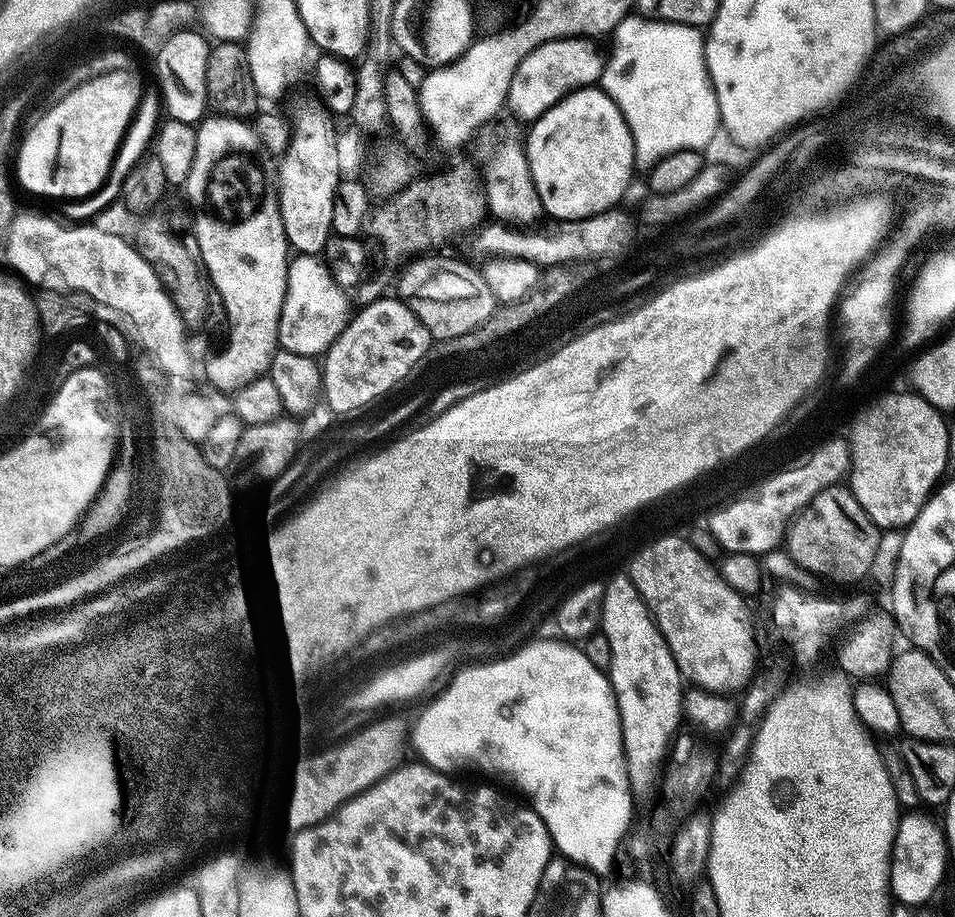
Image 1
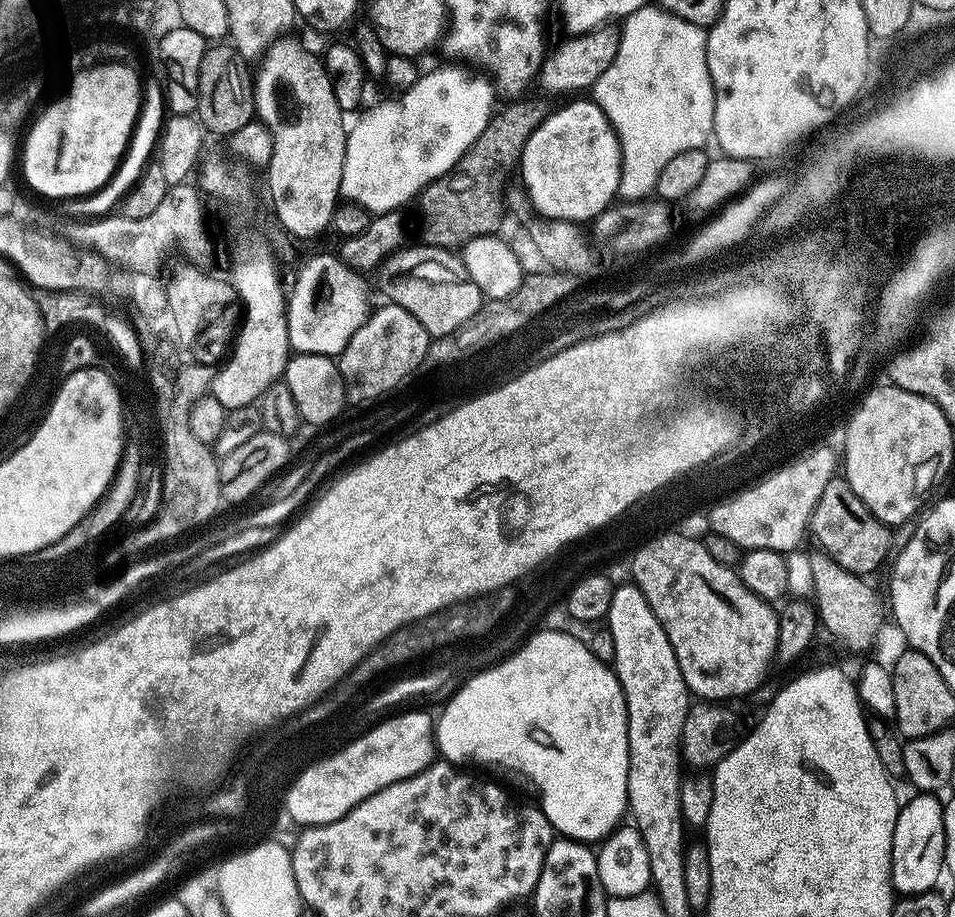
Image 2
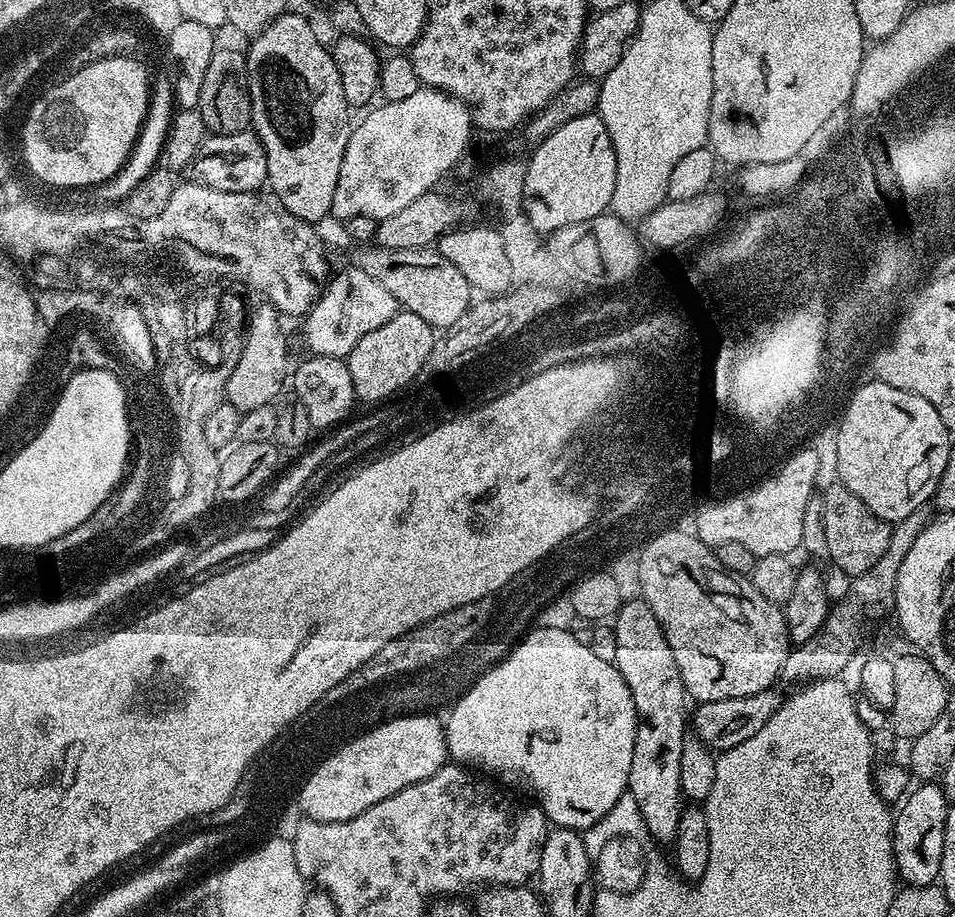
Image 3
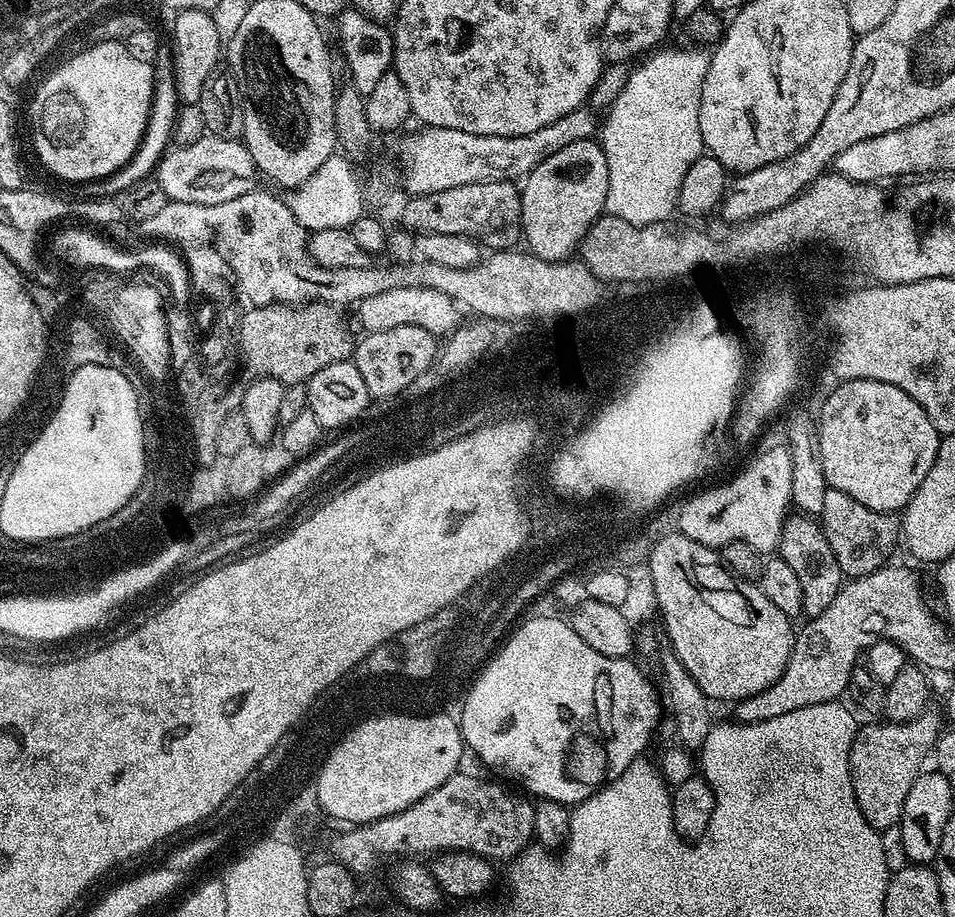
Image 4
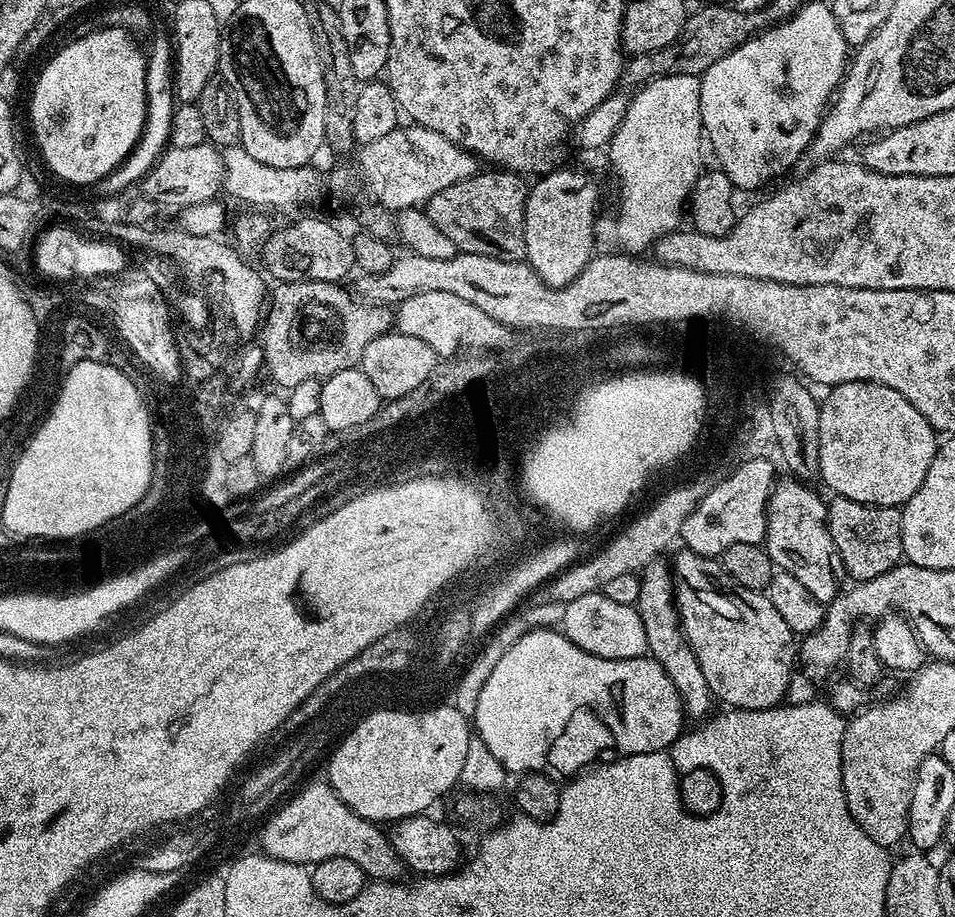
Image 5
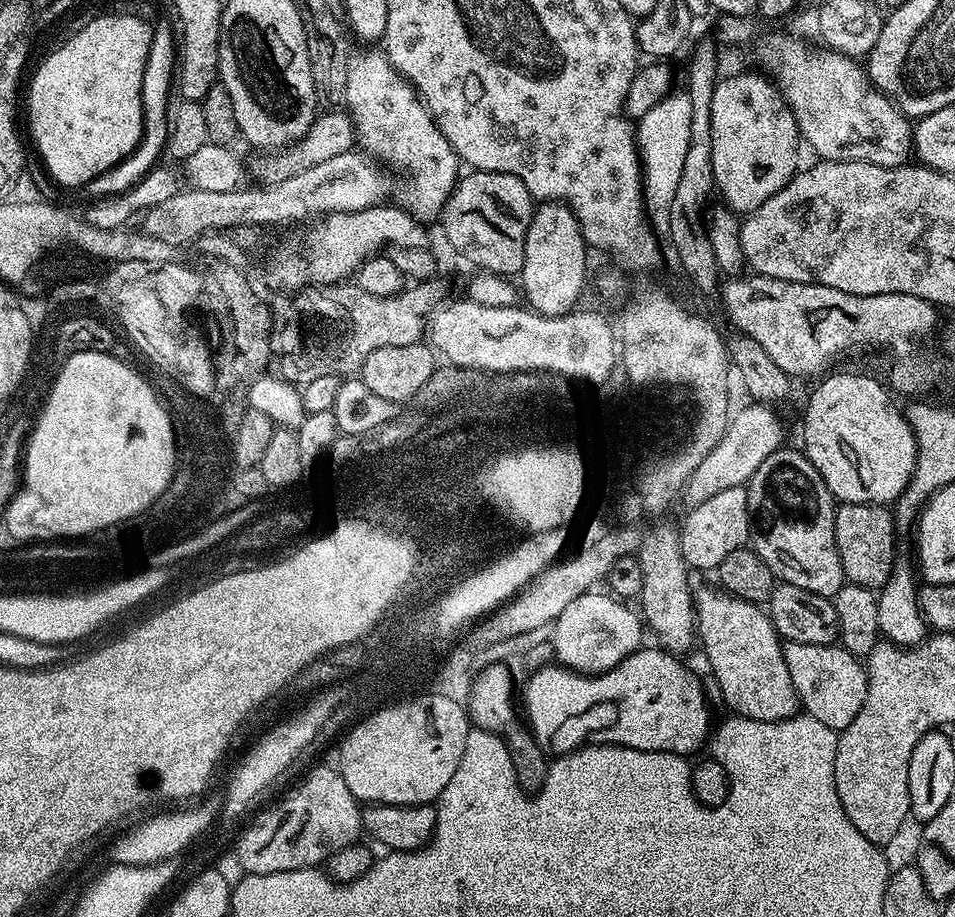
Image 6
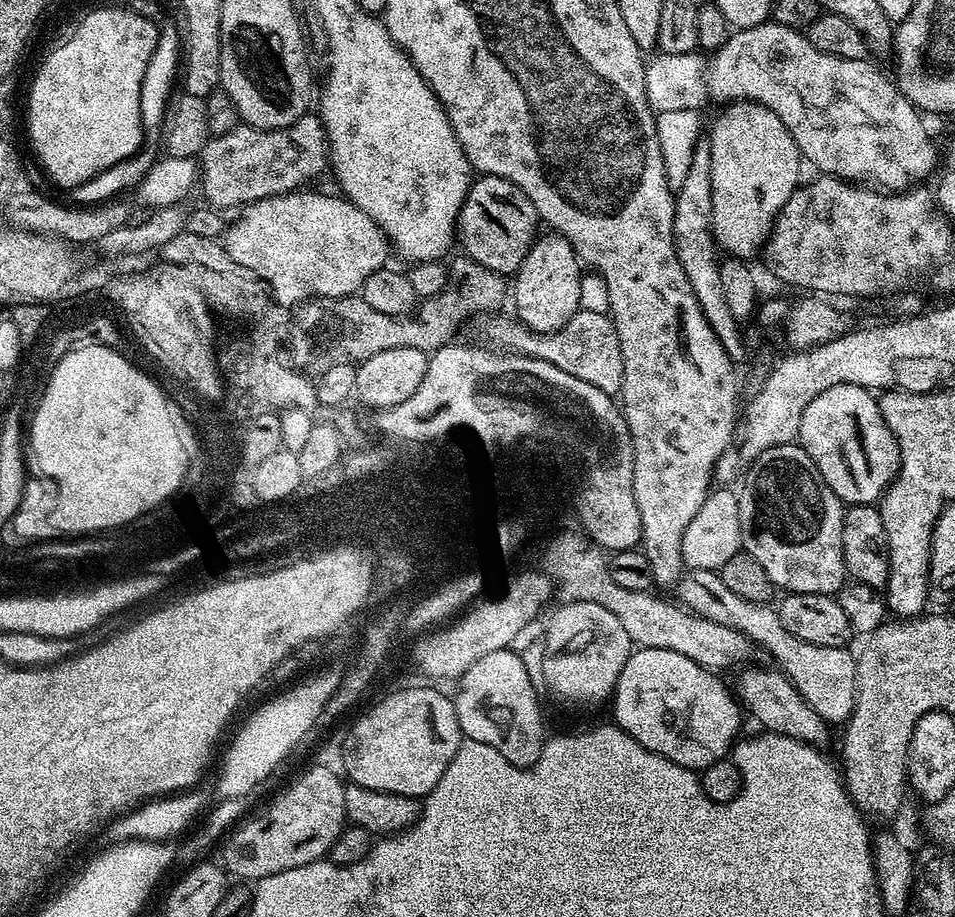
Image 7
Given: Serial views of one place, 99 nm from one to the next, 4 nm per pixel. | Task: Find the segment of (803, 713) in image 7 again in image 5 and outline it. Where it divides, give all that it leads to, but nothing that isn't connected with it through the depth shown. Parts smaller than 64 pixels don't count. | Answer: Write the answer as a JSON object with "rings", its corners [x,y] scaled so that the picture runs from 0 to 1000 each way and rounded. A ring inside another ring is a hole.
{"rings":[[[712,600],[708,606],[708,612],[703,612],[704,636],[706,638],[706,653],[708,656],[708,667],[712,671],[712,686],[716,689],[716,695],[720,698],[720,703],[725,706],[727,718],[731,726],[735,728],[735,736],[739,739],[739,748],[743,748],[747,760],[751,764],[755,763],[758,770],[763,773],[777,772],[779,774],[798,774],[799,772],[812,772],[822,762],[825,756],[825,744],[831,736],[828,720],[831,720],[831,692],[826,683],[823,683],[821,675],[812,665],[806,652],[799,644],[782,642],[777,638],[768,636],[762,628],[752,626],[749,628],[746,624],[740,624],[736,619],[736,614],[731,613],[731,609],[726,602]]]}

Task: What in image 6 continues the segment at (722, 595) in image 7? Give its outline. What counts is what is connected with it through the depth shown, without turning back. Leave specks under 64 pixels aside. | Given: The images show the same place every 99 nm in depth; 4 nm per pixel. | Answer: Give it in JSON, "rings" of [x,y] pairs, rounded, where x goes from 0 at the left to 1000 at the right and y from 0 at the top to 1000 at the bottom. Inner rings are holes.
{"rings":[[[824,699],[820,703],[823,726],[827,731],[827,744],[831,744],[838,772],[845,780],[857,783],[861,792],[869,792],[876,800],[883,798],[898,774],[903,774],[908,757],[909,736],[904,723],[884,706],[872,702],[842,703]]]}

